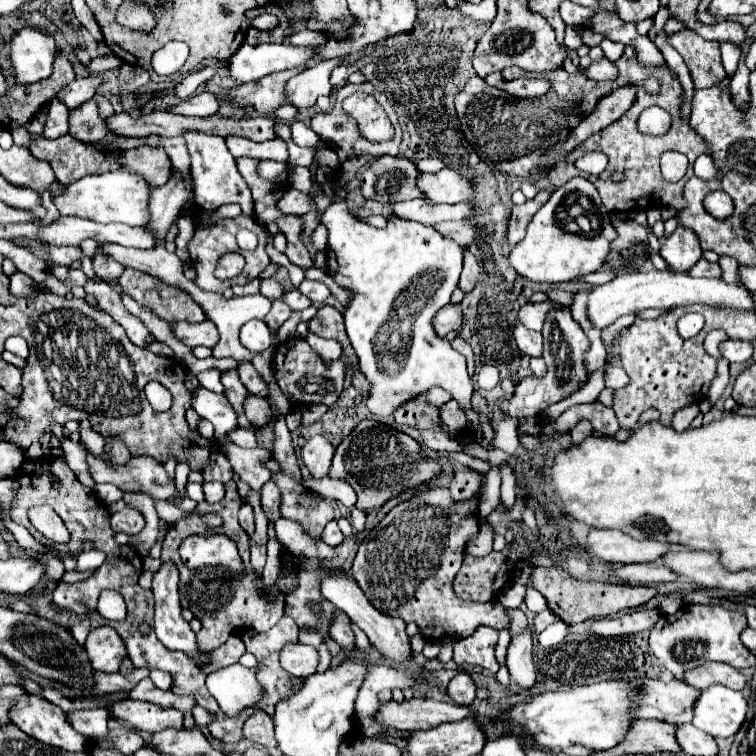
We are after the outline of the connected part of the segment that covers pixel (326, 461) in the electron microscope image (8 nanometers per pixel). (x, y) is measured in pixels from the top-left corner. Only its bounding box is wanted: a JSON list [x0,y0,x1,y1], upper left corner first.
[302,435,334,479]

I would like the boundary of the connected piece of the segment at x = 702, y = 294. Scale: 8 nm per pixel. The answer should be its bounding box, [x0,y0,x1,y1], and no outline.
[586,269,754,329]

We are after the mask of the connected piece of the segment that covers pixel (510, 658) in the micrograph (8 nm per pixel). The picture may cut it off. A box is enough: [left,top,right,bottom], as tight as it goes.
[506,627,536,689]

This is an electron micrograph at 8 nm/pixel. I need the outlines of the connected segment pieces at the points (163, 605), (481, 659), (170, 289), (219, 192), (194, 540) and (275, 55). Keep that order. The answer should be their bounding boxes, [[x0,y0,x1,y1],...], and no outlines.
[[152,561,198,657],[454,627,498,673],[118,267,206,323],[184,131,254,216],[180,535,244,577],[228,41,318,83]]

